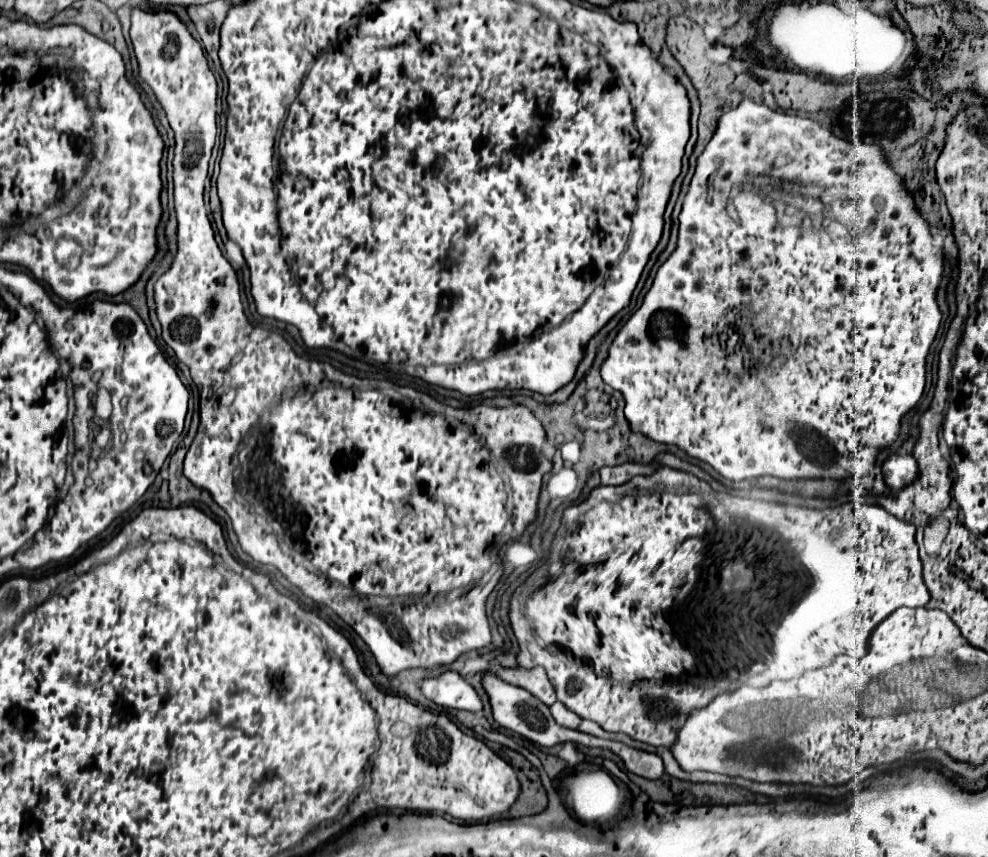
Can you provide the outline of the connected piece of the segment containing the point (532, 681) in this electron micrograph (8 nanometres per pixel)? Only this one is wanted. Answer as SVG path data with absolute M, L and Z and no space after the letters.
M495 666L495 674L509 684L525 688L527 692L531 692L535 698L539 698L547 706L551 706L557 700L553 686L549 684L549 678L545 676L545 670L541 666L535 666L531 670L519 668L519 666L515 666L515 668Z

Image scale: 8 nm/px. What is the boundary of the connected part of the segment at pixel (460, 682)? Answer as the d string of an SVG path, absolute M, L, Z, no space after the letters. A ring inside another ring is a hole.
M441 672L433 678L423 678L419 682L419 688L425 698L439 706L457 708L457 710L481 710L481 700L471 684L467 684L457 672Z

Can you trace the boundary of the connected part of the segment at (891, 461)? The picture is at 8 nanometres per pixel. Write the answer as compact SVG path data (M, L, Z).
M891 454L885 458L883 466L883 480L891 490L905 488L917 476L917 462L909 454Z

